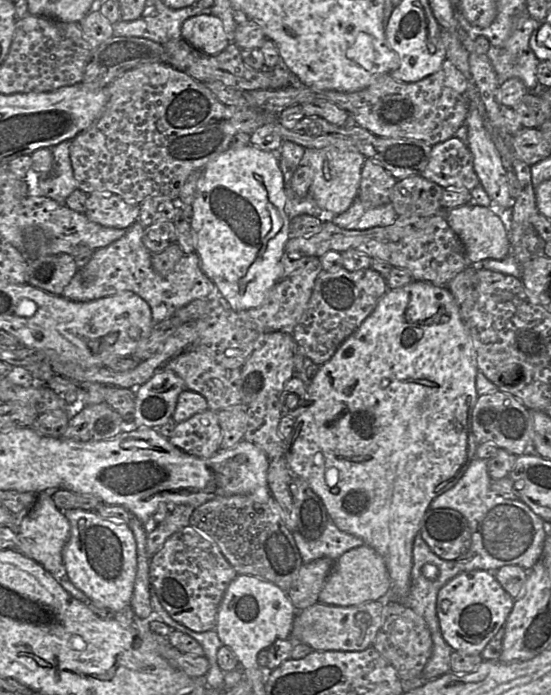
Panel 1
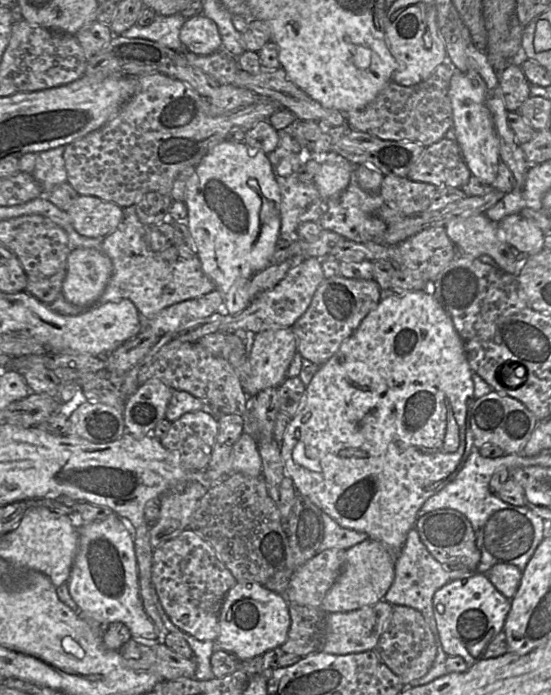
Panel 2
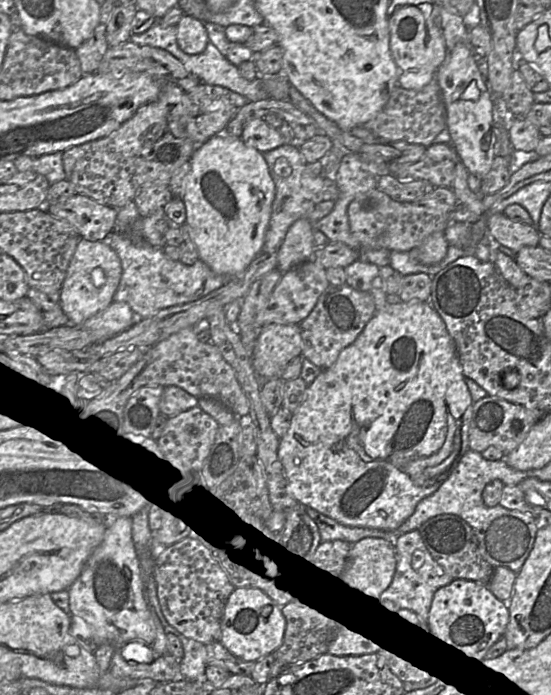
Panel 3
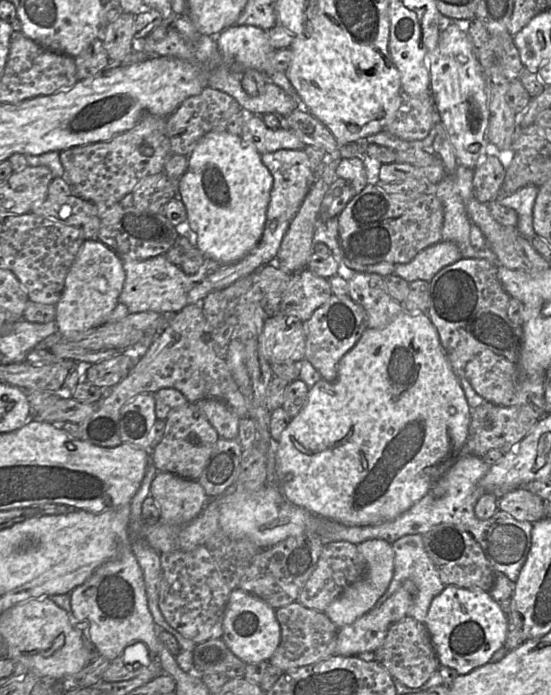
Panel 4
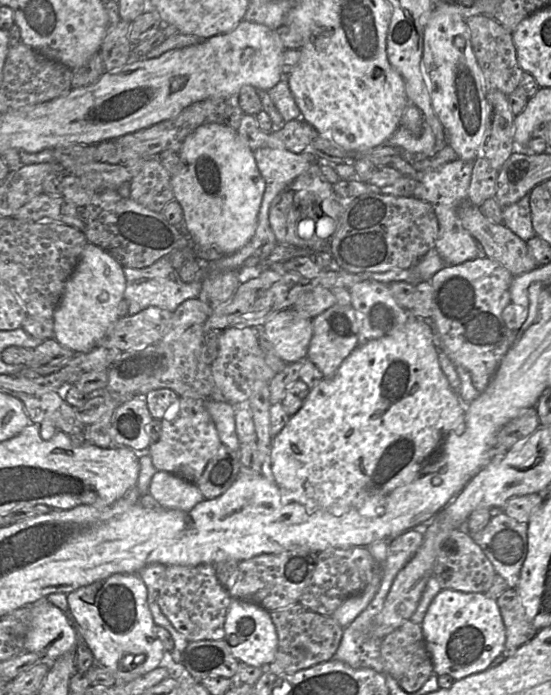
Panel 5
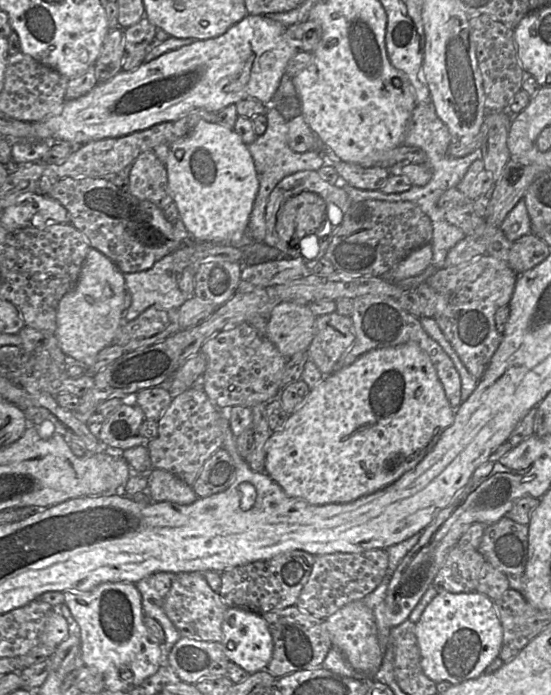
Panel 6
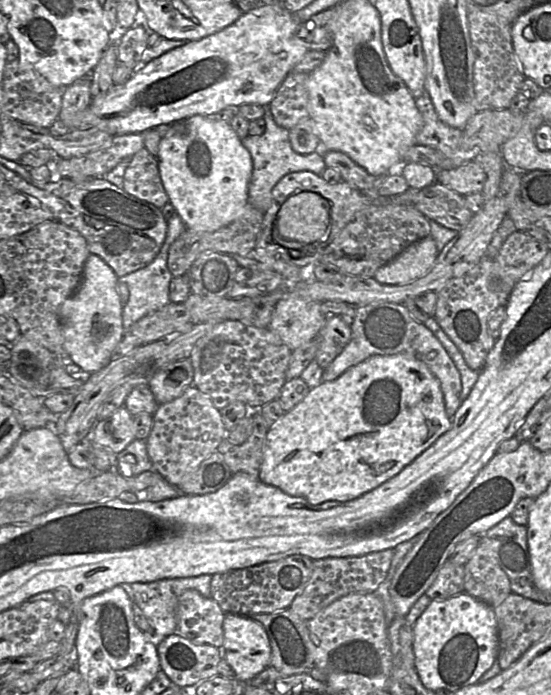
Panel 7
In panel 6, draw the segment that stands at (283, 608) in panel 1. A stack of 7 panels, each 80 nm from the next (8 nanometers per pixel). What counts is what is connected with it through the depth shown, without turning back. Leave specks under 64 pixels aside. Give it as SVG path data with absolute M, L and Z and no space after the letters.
M228 608L222 623L222 645L228 659L254 674L268 667L273 655L273 639L268 623L261 614L241 608Z

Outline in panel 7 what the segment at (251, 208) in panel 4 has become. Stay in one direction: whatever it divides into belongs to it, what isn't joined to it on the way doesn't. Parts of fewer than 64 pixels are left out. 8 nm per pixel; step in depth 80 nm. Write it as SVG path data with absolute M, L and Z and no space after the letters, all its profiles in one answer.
M194 115L182 121L177 121L169 124L170 127L166 135L164 135L159 143L158 151L158 166L160 177L164 189L169 197L169 202L174 206L177 214L181 217L186 228L196 230L213 232L220 228L227 226L233 222L243 212L243 208L248 203L248 186L252 176L253 162L249 151L243 146L242 140L238 137L236 132L231 128L230 124L224 121L218 121L204 115Z

